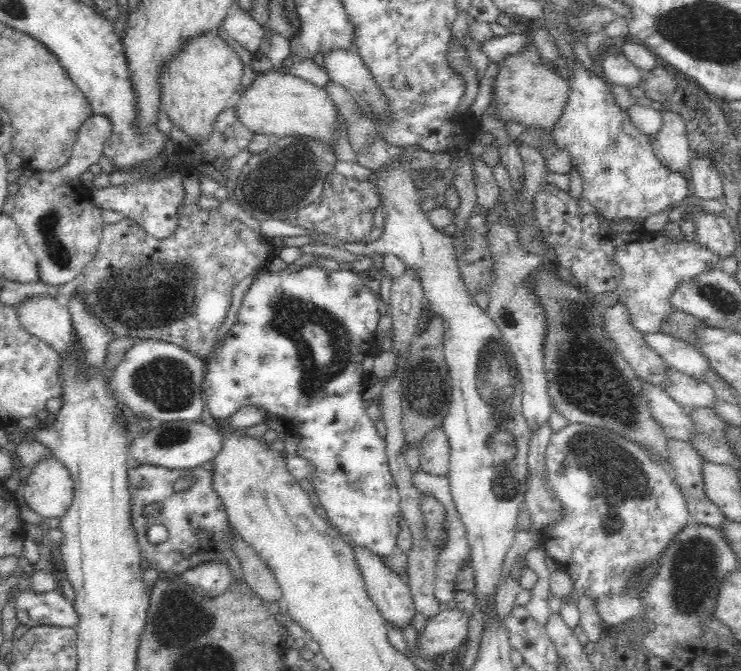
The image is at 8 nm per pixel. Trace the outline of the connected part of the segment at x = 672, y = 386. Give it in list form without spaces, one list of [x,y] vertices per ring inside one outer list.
[[[668,368],[668,380],[662,389],[688,411],[716,406],[716,389],[710,383],[698,382],[672,368]]]

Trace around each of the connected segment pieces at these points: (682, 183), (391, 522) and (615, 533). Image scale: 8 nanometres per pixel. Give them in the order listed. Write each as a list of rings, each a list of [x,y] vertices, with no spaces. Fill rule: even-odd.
[[[580,62],[576,64],[578,66],[569,86],[569,97],[560,118],[551,128],[551,136],[558,148],[570,153],[573,165],[578,166],[579,172],[584,176],[582,196],[598,207],[597,214],[605,222],[630,221],[639,226],[646,218],[676,204],[686,195],[691,195],[688,175],[672,173],[659,163],[649,136],[642,134],[632,124],[628,111],[622,111],[616,105],[606,79],[598,71],[590,75]]]
[[[316,263],[306,264],[306,266],[293,270],[290,265],[292,264],[286,265],[285,268],[279,271],[265,268],[259,277],[254,278],[249,288],[244,292],[242,306],[238,310],[236,322],[230,326],[223,341],[205,359],[203,400],[205,401],[206,408],[210,410],[210,414],[217,419],[226,419],[232,416],[239,408],[249,404],[258,405],[266,409],[266,412],[273,412],[280,416],[290,433],[297,433],[301,437],[297,456],[306,458],[316,467],[314,482],[311,485],[313,492],[318,496],[319,502],[324,510],[326,510],[329,522],[336,524],[340,535],[350,546],[353,544],[364,546],[381,558],[390,556],[398,551],[396,542],[398,542],[398,534],[400,534],[400,524],[402,521],[399,507],[400,495],[395,485],[395,480],[389,471],[385,440],[376,433],[375,422],[364,411],[365,407],[361,397],[361,394],[365,392],[364,374],[366,373],[362,367],[362,360],[366,358],[367,354],[374,354],[372,350],[379,344],[375,339],[376,326],[378,326],[381,319],[378,297],[376,297],[376,293],[372,290],[372,287],[366,284],[364,277],[354,270],[335,269],[328,271]]]
[[[568,423],[550,435],[544,452],[543,480],[564,516],[540,530],[541,546],[547,558],[570,573],[578,592],[586,593],[592,600],[606,594],[625,593],[638,564],[655,562],[668,541],[690,522],[686,519],[686,501],[668,473],[666,464],[658,463],[641,446],[605,428]]]

